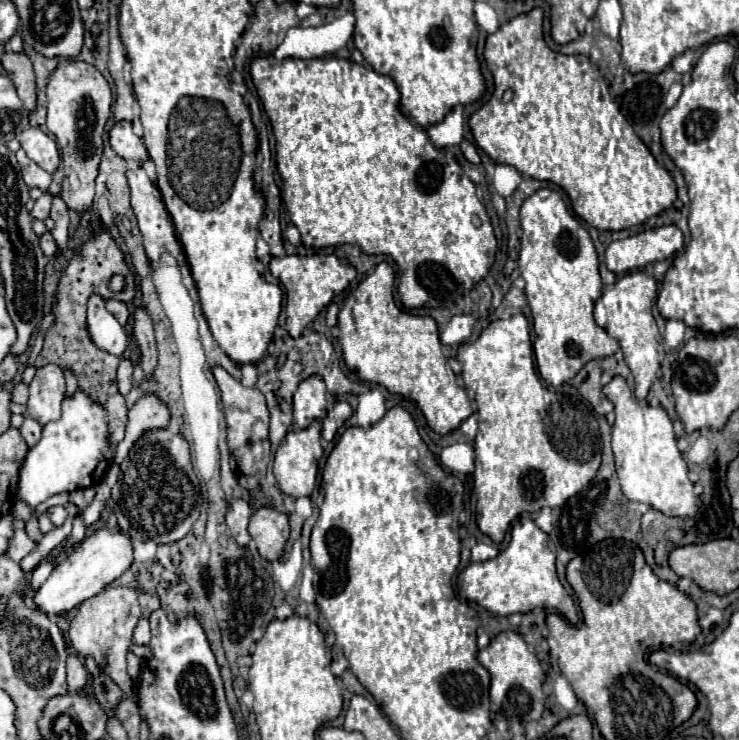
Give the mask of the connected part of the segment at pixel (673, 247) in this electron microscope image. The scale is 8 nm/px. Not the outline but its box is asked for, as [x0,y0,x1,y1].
[605,225,683,273]

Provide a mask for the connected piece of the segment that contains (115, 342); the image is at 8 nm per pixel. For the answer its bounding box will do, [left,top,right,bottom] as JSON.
[89,295,127,357]

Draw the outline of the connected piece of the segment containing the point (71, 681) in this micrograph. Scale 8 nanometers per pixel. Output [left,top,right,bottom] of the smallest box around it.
[67,653,89,693]

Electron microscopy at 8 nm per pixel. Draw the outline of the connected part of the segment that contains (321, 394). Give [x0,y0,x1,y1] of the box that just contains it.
[293,375,325,429]

